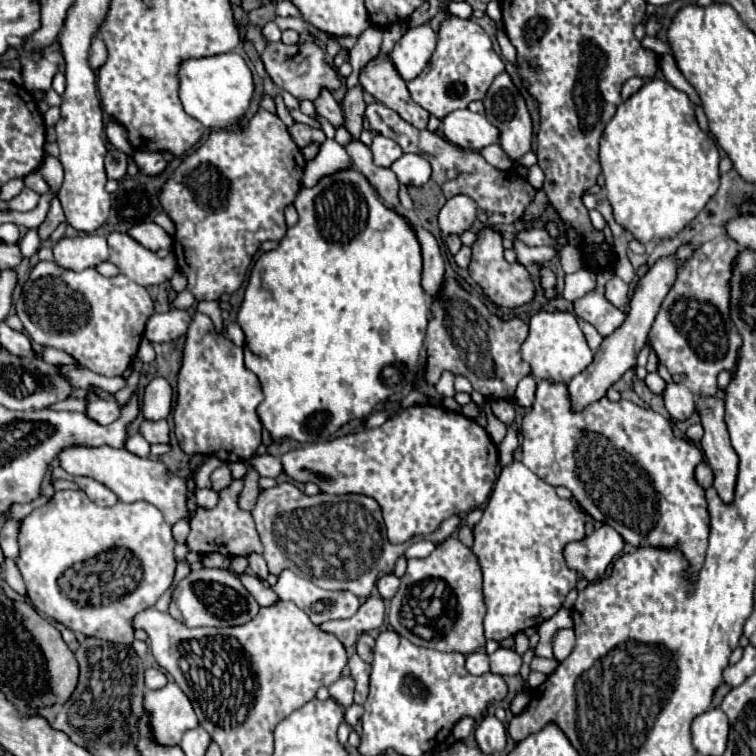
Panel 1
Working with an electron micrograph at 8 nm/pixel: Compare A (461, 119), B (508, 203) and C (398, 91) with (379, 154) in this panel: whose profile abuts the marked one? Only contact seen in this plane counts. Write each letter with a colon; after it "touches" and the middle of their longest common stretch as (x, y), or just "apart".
A: apart
B: touches (393, 139)
C: apart

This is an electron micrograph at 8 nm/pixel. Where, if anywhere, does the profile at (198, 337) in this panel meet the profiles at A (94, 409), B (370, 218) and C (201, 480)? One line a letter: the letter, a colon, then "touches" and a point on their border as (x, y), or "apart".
A: apart
B: touches (260, 387)
C: touches (215, 457)

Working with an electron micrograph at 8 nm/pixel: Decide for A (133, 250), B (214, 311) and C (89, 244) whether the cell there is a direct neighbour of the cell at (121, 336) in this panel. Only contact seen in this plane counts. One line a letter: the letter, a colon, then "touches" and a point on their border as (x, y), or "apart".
A: touches (134, 281)
B: apart
C: touches (70, 268)

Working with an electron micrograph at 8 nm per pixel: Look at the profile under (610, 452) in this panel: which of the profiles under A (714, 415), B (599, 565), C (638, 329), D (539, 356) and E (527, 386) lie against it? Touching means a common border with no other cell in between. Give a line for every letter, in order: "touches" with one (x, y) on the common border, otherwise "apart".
A: touches (701, 452)
B: touches (616, 531)
C: touches (585, 406)
D: touches (551, 380)
E: touches (534, 393)

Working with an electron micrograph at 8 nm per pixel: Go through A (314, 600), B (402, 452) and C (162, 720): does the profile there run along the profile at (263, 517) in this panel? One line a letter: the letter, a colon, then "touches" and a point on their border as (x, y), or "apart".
A: touches (318, 585)
B: touches (378, 506)
C: apart

